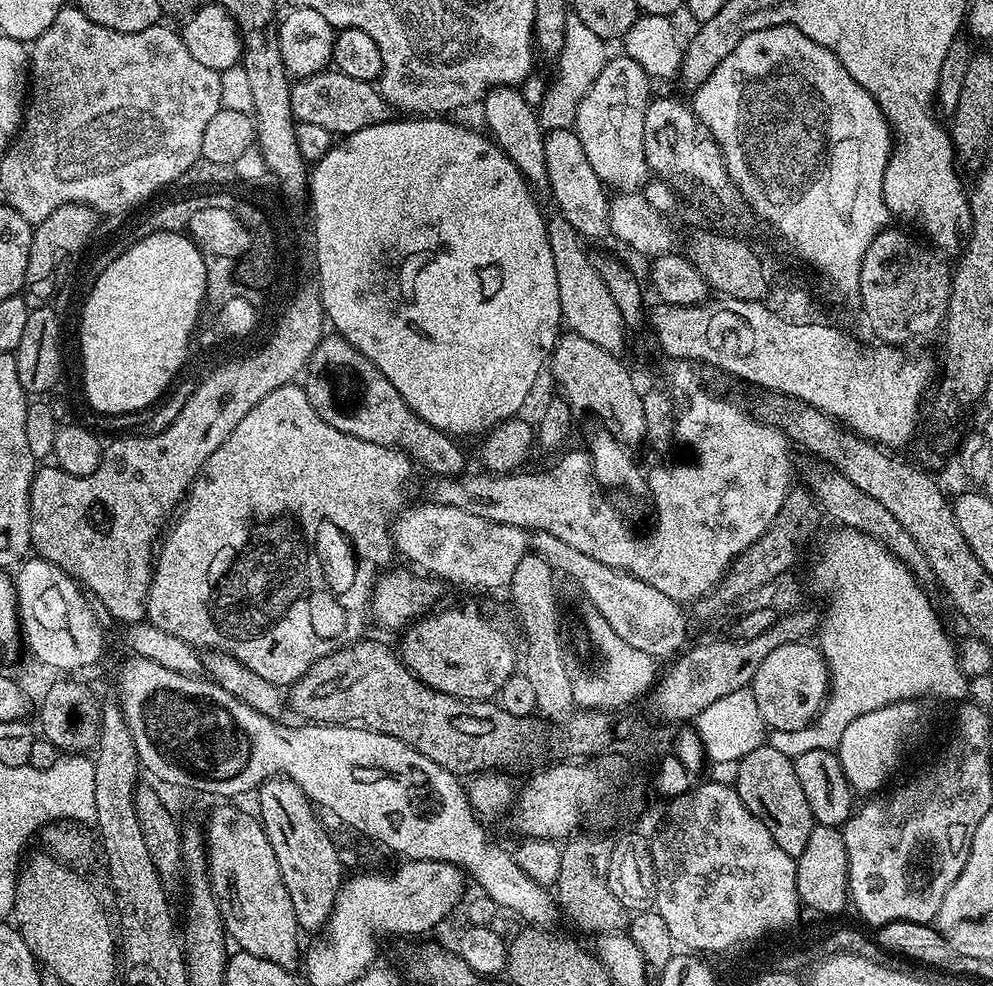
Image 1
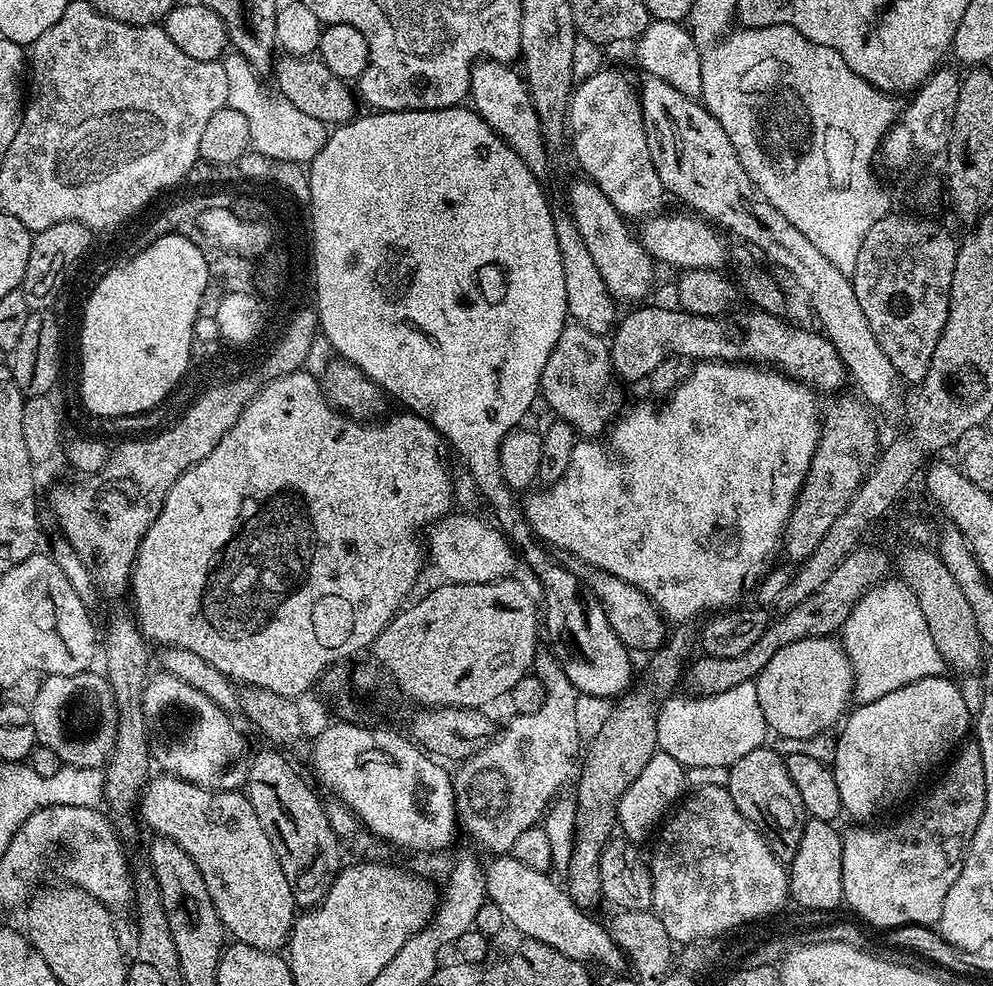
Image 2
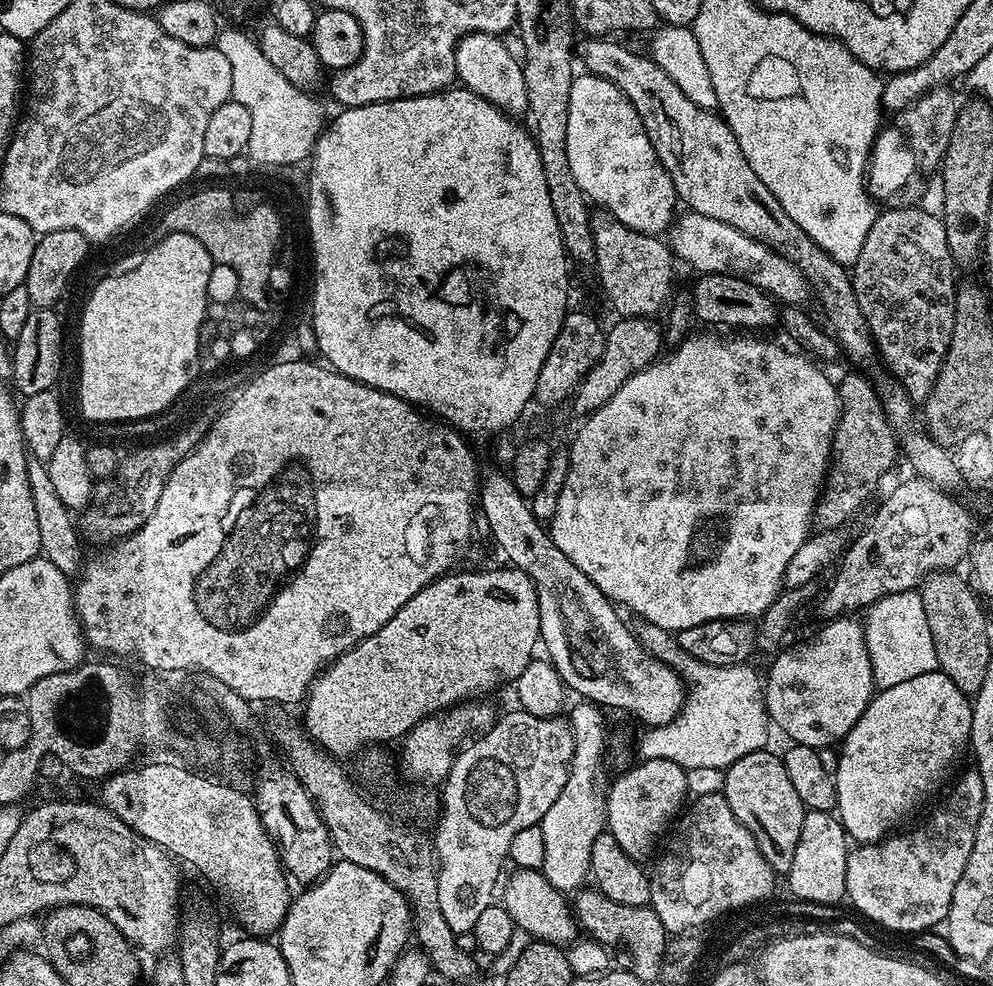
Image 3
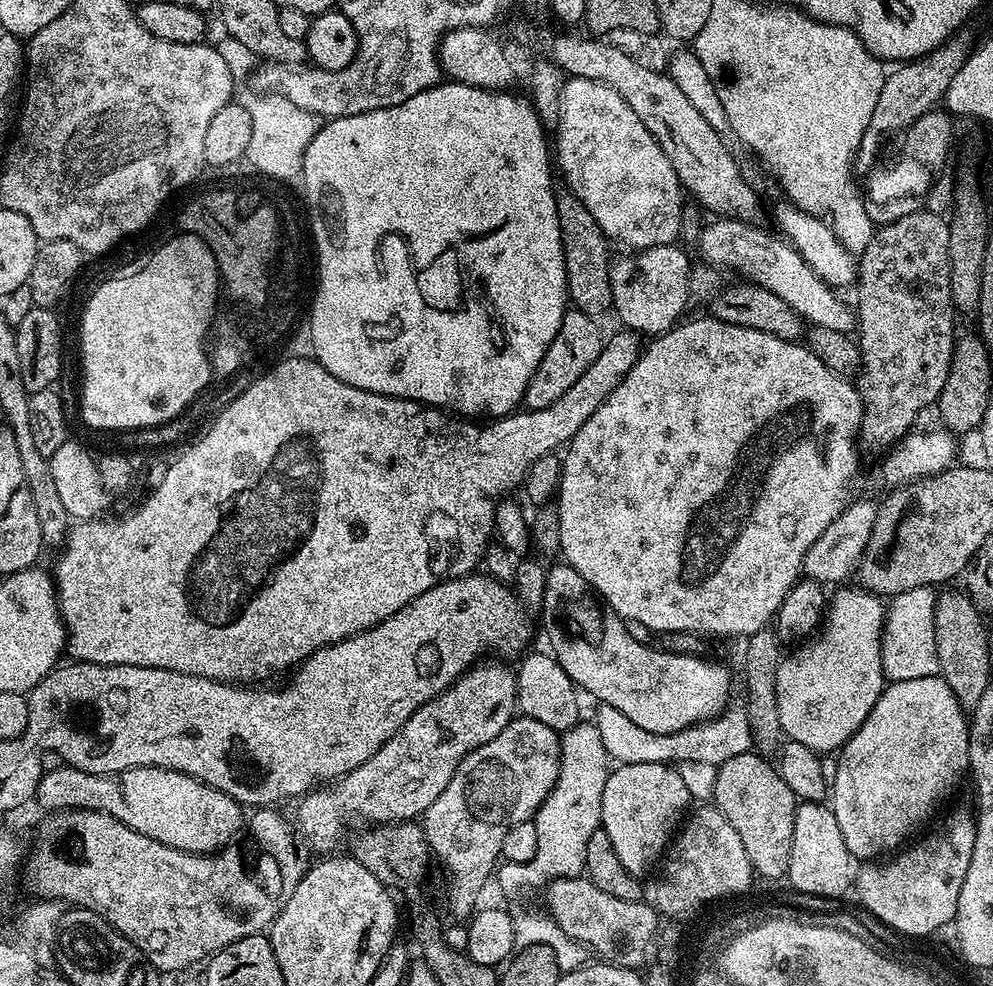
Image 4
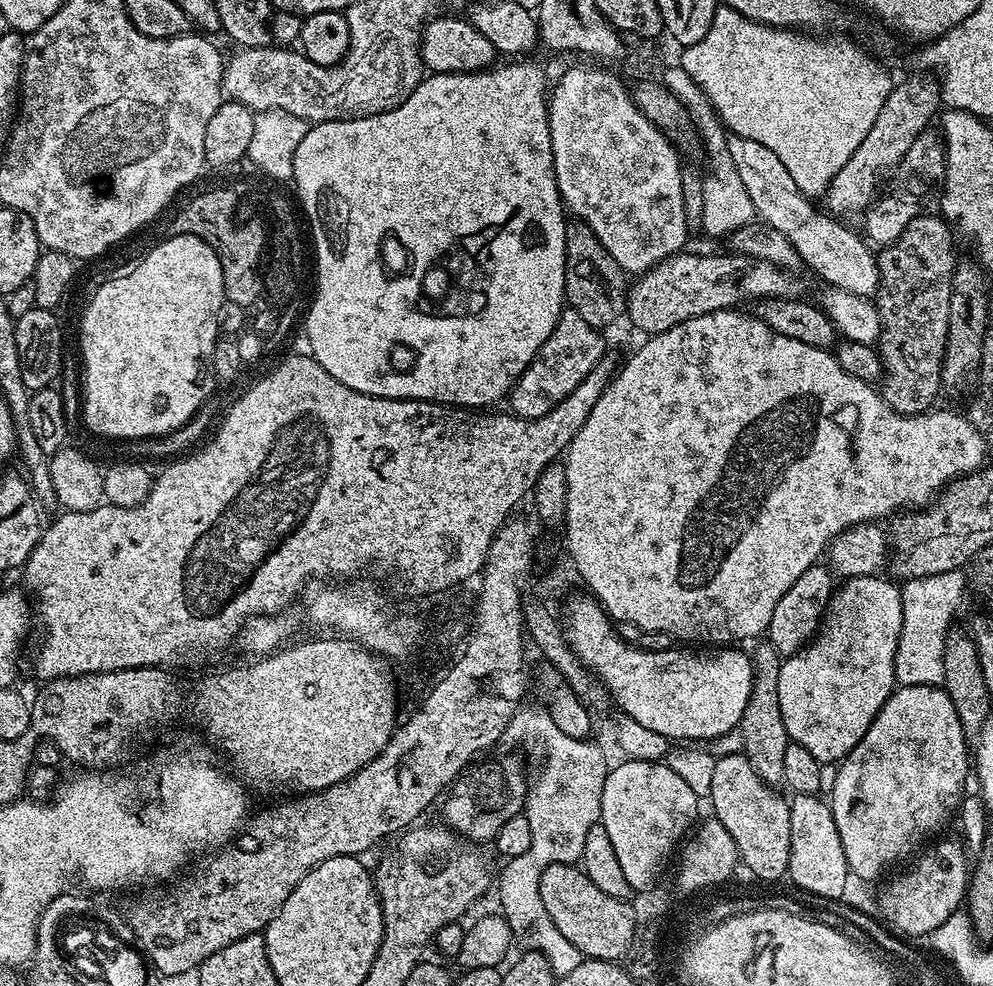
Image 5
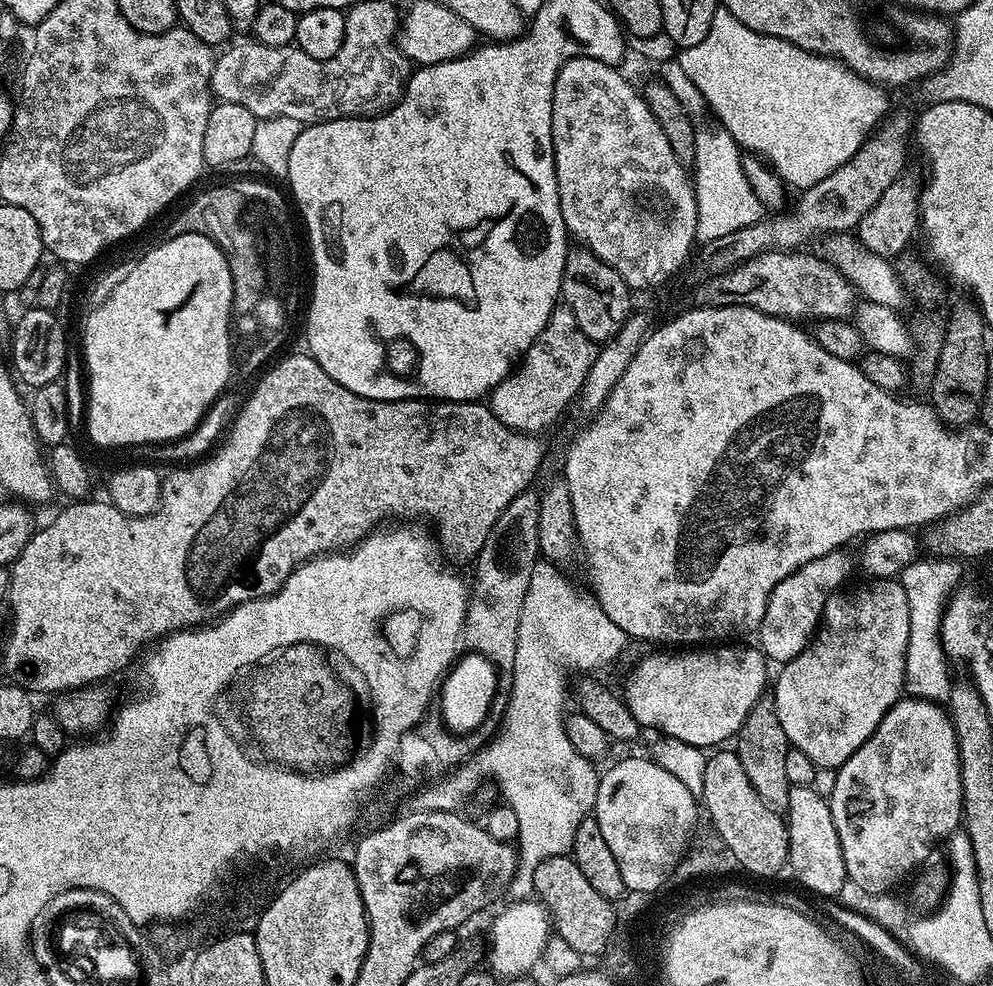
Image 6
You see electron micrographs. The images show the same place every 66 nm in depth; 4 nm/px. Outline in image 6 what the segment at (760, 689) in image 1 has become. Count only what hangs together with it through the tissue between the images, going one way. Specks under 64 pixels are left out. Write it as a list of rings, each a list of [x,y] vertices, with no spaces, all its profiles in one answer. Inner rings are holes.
[[[873,579],[870,583],[832,595],[812,643],[783,665],[780,677],[774,680],[778,722],[786,730],[789,745],[802,750],[817,768],[841,768],[878,730],[878,722],[904,692],[910,602],[906,602],[899,579]]]

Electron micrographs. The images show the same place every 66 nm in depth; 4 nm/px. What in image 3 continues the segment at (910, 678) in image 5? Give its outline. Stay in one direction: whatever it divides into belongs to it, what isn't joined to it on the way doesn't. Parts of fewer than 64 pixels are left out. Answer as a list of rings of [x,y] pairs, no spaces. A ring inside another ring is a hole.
[[[919,591],[890,594],[878,602],[869,604],[863,617],[864,641],[870,654],[872,683],[877,689],[898,686],[918,674],[939,669],[938,654],[934,650],[934,638],[930,638],[930,626],[926,626],[926,610],[922,610]]]

